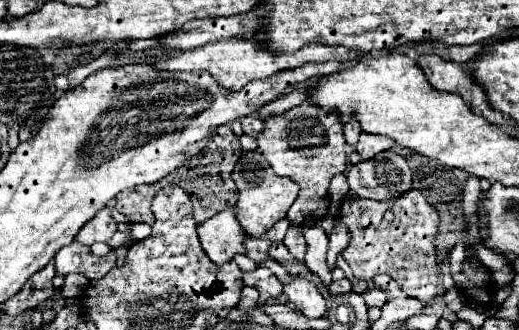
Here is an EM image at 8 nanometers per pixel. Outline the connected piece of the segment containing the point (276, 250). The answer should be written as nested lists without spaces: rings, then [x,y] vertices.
[[[273,243],[271,249],[269,249],[269,255],[273,259],[277,259],[277,261],[289,261],[289,259],[293,259],[293,255],[287,251],[287,247],[283,243]]]

